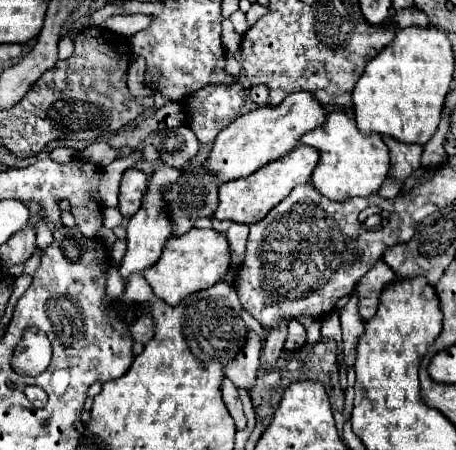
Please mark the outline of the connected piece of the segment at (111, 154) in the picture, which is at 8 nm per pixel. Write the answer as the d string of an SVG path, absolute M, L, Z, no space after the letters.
M93 143L93 145L85 147L81 151L81 155L83 155L83 159L87 159L87 161L99 165L99 167L105 167L105 165L109 165L111 161L115 161L121 155L121 149L115 149L115 147L107 145L107 143Z

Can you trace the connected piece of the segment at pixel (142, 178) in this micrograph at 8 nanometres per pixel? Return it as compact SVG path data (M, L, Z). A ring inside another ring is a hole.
M135 167L127 169L123 173L119 189L119 211L123 213L123 217L129 219L137 213L145 191L147 191L147 175Z

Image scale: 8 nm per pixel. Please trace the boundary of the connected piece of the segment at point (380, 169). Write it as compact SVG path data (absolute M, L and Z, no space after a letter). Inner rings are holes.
M331 111L323 125L307 131L301 139L319 151L319 163L313 171L315 189L331 201L345 201L351 197L367 197L377 193L389 173L389 151L379 135L363 135L355 127L355 119L345 111Z

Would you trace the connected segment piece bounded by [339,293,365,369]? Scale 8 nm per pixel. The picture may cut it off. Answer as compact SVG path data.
M353 293L349 297L349 303L345 305L345 309L341 309L341 313L339 313L339 317L341 317L341 329L343 329L343 365L341 365L341 369L353 367L357 339L363 333L363 325L365 325L363 319L359 317L357 303L359 303L359 299Z

